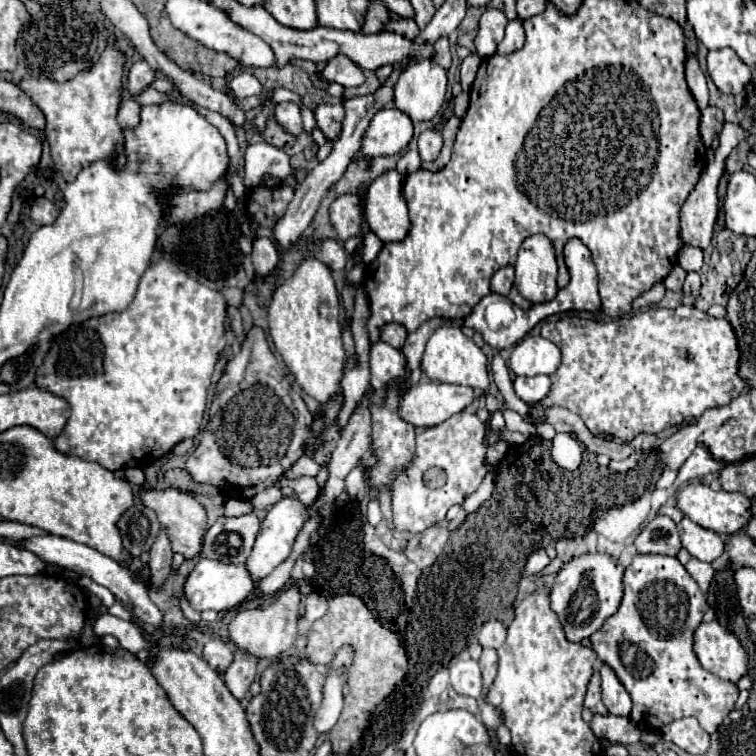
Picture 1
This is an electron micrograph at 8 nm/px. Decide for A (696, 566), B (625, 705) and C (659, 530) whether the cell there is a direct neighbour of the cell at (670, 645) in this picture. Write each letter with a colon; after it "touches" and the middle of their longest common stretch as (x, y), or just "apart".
A: touches (694, 580)
B: touches (622, 684)
C: touches (657, 553)

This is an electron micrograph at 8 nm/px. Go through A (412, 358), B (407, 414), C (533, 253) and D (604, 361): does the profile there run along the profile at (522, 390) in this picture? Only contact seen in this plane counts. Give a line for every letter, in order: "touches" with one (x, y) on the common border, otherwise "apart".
A: apart
B: apart
C: apart
D: touches (547, 392)

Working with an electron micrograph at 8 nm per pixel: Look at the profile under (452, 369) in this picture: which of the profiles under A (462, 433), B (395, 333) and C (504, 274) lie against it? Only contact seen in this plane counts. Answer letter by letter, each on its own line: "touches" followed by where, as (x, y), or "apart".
A: apart
B: apart
C: apart

